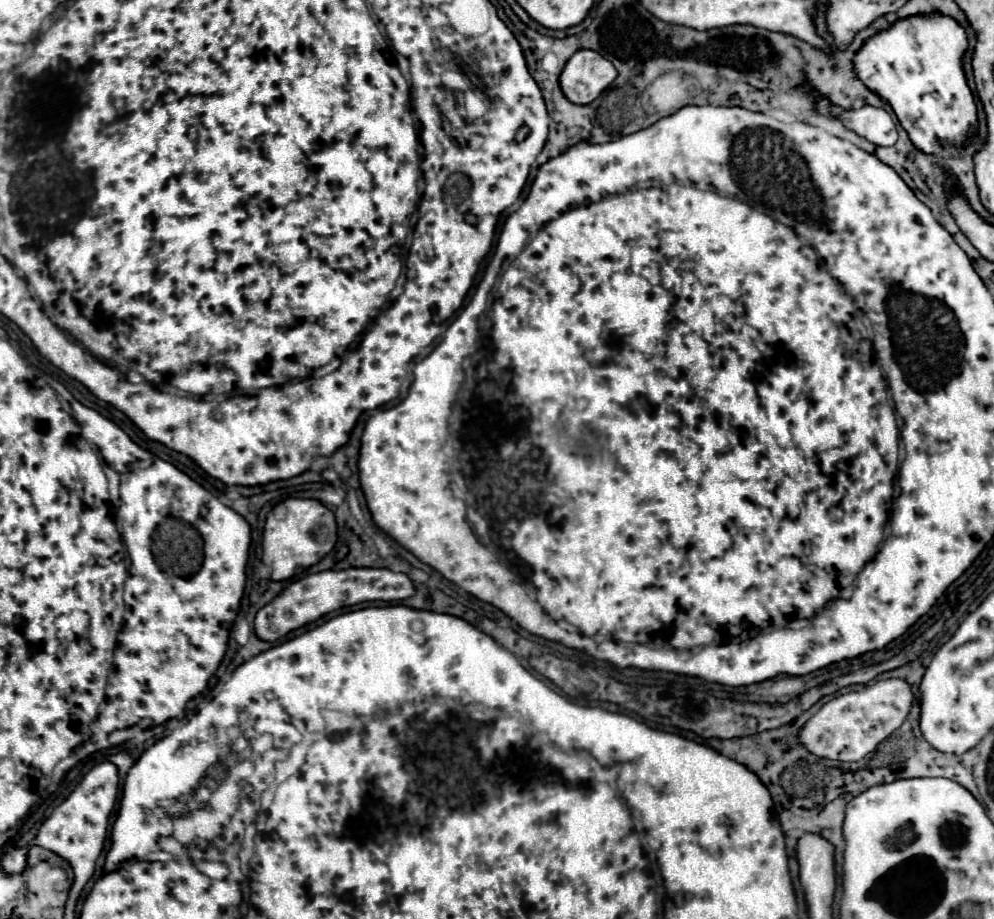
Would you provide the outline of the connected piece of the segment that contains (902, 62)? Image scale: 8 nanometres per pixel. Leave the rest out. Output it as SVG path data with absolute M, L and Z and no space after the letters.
M911 16L895 22L889 30L883 30L869 38L863 48L855 54L857 78L887 100L897 114L901 126L907 130L915 148L925 154L939 154L945 144L953 144L967 136L969 130L977 128L977 106L967 86L961 58L967 50L967 32L949 16Z

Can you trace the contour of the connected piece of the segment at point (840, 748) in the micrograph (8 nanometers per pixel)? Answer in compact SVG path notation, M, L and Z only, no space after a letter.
M901 678L877 680L865 686L863 690L847 692L825 702L821 710L805 722L797 740L799 744L803 744L803 748L807 748L807 752L819 758L857 762L865 758L869 752L873 752L879 742L883 742L905 722L913 706L913 700L915 696L911 692L909 682Z

